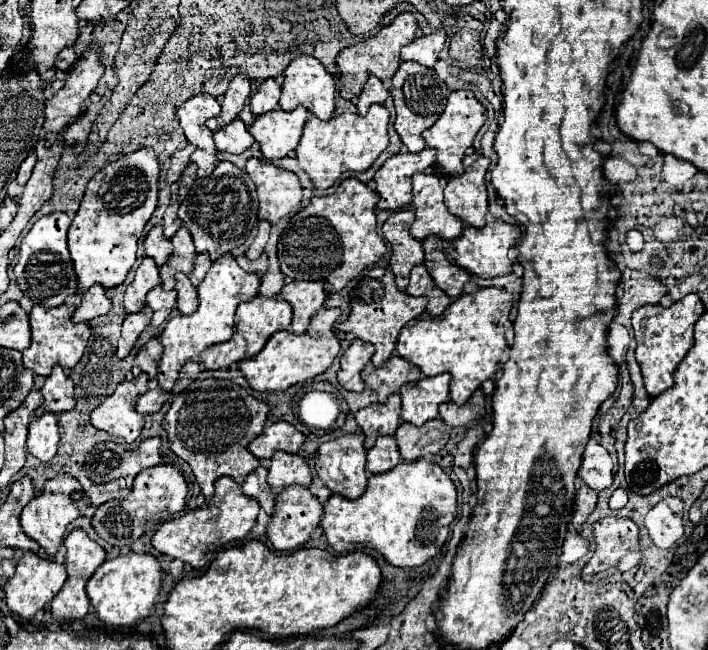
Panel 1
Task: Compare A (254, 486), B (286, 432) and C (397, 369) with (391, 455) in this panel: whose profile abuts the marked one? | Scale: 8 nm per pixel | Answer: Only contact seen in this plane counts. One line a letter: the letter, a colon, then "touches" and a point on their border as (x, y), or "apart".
A: apart
B: apart
C: apart

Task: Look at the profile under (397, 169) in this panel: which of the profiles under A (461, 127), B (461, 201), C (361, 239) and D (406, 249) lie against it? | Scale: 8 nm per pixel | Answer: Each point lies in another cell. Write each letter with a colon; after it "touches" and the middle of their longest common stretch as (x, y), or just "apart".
A: touches (435, 153)
B: apart
C: touches (378, 199)
D: touches (401, 208)

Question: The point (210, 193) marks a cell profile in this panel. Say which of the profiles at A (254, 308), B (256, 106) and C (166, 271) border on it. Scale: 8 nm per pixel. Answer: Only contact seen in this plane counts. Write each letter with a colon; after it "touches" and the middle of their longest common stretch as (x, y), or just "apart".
A: apart
B: apart
C: touches (191, 238)

